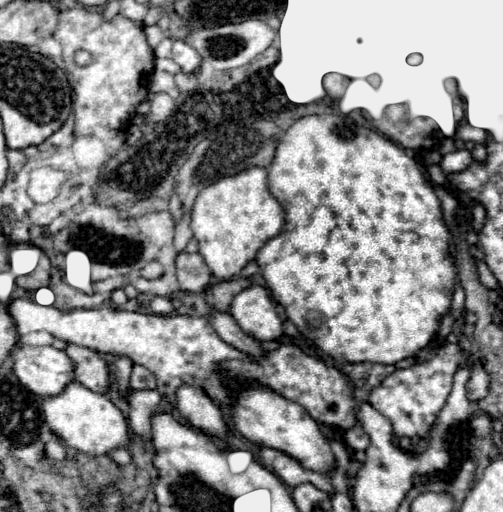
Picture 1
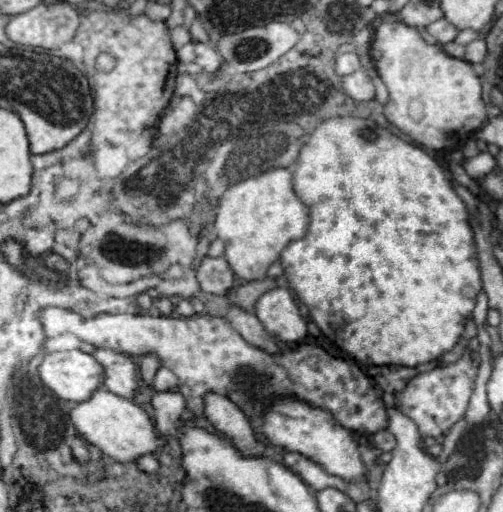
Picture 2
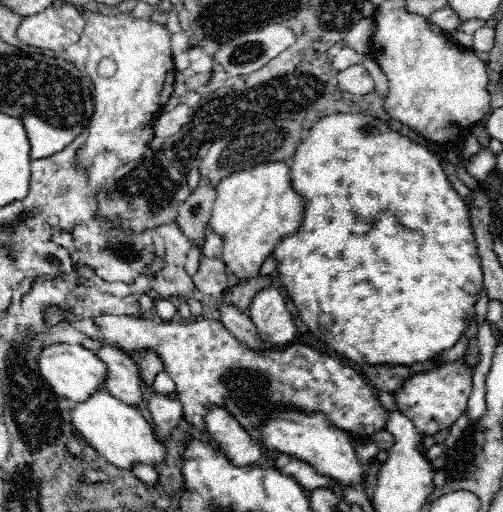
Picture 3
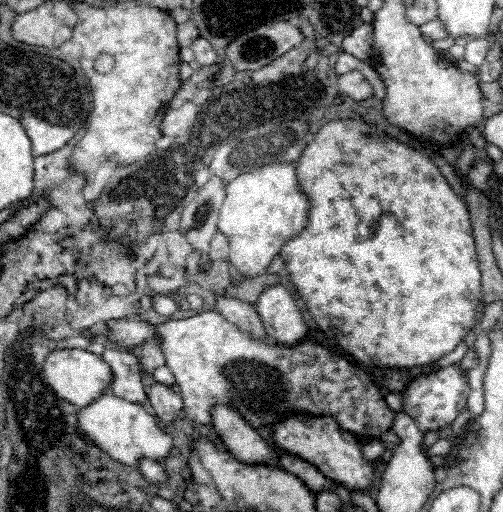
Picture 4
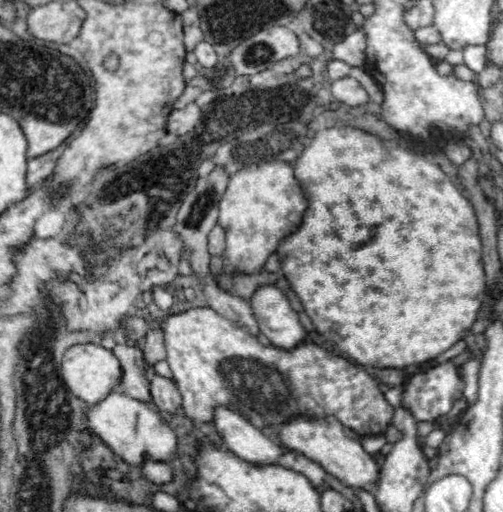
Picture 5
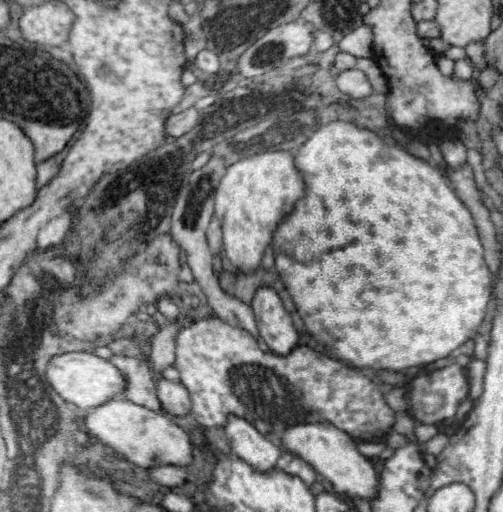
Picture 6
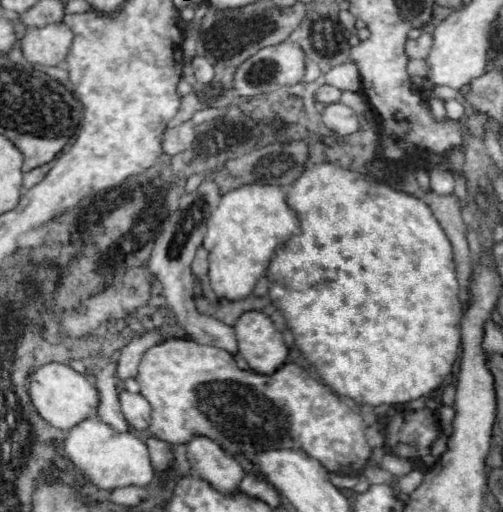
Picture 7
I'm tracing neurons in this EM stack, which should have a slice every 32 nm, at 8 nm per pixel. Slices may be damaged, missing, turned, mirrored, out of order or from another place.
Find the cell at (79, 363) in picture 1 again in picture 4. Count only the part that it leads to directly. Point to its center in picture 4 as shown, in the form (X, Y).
(127, 383)

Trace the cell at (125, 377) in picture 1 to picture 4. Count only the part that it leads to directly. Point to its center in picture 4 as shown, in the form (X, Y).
(152, 357)

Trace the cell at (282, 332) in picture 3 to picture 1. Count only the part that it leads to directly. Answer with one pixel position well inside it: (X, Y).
(253, 309)

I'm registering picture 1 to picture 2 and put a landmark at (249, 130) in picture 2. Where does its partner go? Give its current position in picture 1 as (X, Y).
(226, 127)

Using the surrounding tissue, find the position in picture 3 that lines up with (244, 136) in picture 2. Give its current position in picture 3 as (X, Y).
(237, 134)

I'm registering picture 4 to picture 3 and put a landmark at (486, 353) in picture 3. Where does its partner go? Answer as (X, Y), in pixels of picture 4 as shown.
(484, 356)

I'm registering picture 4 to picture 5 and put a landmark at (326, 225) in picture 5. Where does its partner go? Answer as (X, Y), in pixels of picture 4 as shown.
(329, 221)

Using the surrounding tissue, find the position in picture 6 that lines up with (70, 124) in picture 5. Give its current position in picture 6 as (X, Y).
(72, 127)

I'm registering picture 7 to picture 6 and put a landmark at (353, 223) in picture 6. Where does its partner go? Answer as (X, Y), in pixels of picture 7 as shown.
(346, 258)

